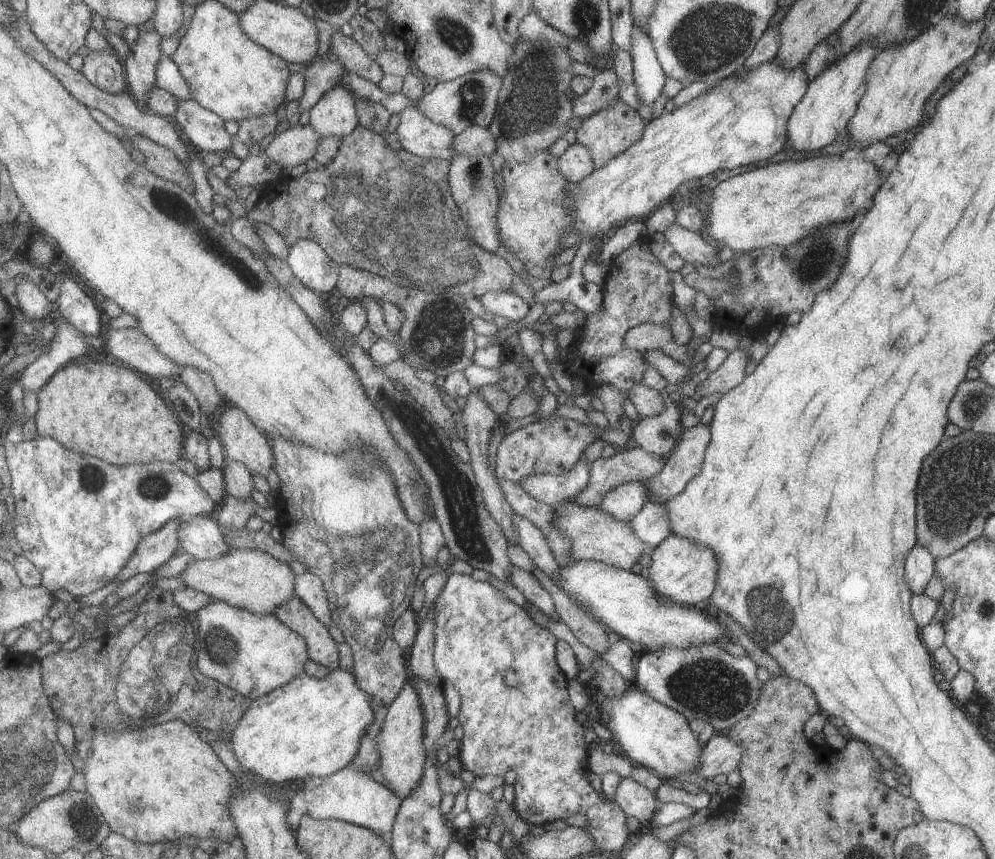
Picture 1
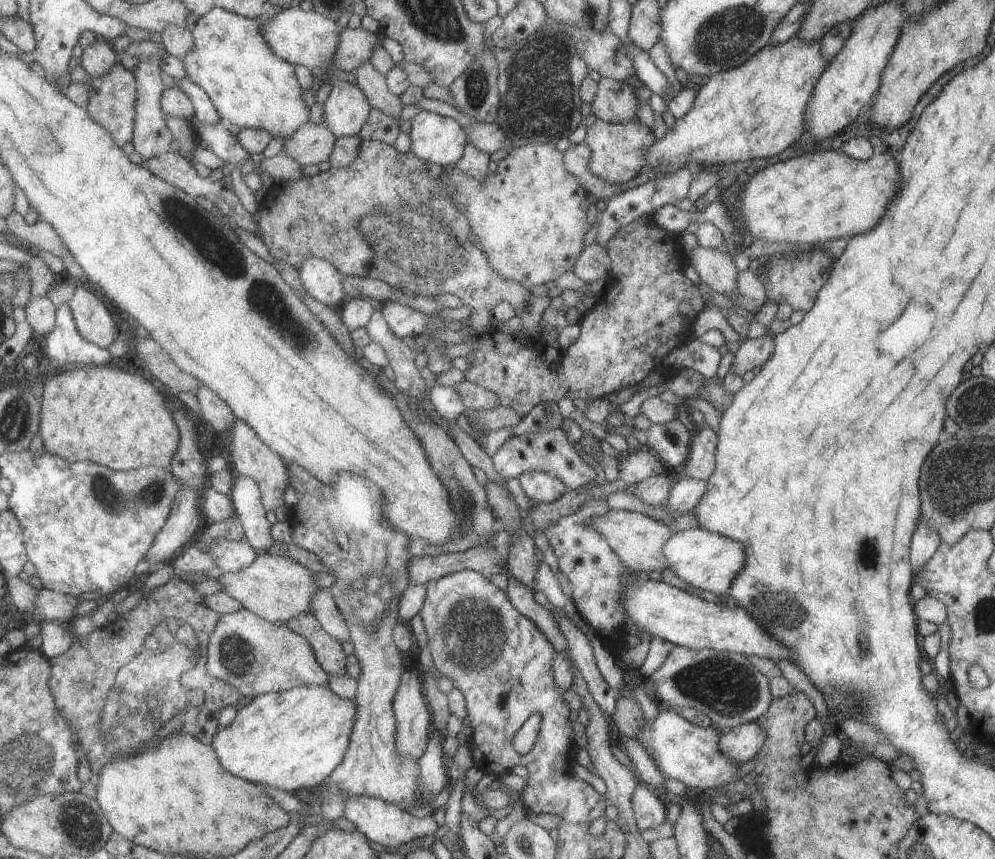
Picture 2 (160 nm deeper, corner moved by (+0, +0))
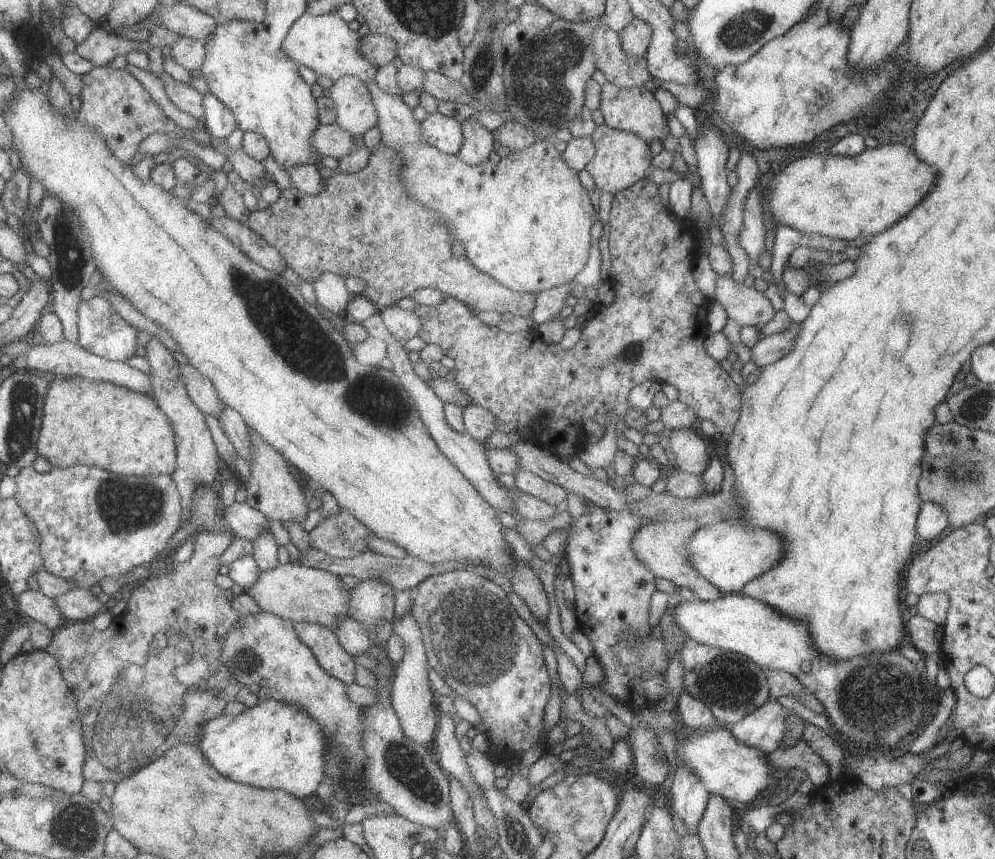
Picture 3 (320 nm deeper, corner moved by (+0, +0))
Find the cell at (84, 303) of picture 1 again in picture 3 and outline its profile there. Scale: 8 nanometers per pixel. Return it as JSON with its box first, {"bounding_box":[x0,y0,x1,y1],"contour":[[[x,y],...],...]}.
{"bounding_box":[79,294,138,362],"contour":[[[100,294],[79,302],[79,342],[90,354],[101,356],[109,361],[126,362],[136,354],[138,328],[130,325],[112,307],[110,301]]]}

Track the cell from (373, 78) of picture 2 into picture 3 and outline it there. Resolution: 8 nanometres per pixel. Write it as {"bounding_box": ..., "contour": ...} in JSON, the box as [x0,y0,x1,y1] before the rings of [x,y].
{"bounding_box":[366,80,598,294],"contour":[[[375,80],[366,84],[379,116],[377,127],[381,132],[381,142],[393,148],[403,162],[403,167],[399,170],[399,175],[401,176],[401,181],[405,186],[406,192],[421,205],[424,205],[431,211],[440,213],[445,218],[447,230],[454,237],[454,240],[458,240],[458,242],[464,244],[465,254],[463,256],[467,258],[467,261],[472,266],[475,266],[480,272],[495,278],[514,292],[534,294],[569,283],[579,272],[584,270],[589,259],[589,250],[591,249],[591,245],[594,244],[592,237],[590,237],[590,228],[594,226],[594,222],[598,219],[598,212],[592,207],[590,195],[588,195],[589,191],[586,187],[582,186],[580,179],[578,179],[578,171],[570,168],[564,160],[563,153],[554,147],[555,140],[540,140],[540,142],[525,149],[512,151],[508,157],[502,157],[496,164],[488,158],[480,162],[480,164],[469,165],[458,155],[448,155],[425,142],[421,122],[416,120],[413,109],[404,102],[401,96],[389,95],[387,92],[384,92]]]}

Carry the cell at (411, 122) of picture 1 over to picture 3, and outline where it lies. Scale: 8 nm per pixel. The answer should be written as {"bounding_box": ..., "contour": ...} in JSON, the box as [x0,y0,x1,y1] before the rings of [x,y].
{"bounding_box":[422,111,463,155],"contour":[[[438,111],[430,113],[422,122],[425,142],[448,155],[458,155],[463,145],[463,124],[454,117]]]}

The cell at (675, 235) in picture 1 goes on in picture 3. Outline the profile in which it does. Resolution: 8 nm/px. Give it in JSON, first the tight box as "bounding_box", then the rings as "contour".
{"bounding_box":[714,275,775,328],"contour":[[[731,275],[718,278],[714,300],[724,306],[729,318],[740,327],[748,325],[760,328],[775,315],[774,308],[764,293],[738,284]]]}

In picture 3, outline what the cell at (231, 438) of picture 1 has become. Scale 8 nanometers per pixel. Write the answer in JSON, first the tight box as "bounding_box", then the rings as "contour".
{"bounding_box":[243,428,308,525],"contour":[[[249,428],[251,443],[253,444],[253,462],[250,479],[243,480],[247,489],[245,500],[252,508],[265,514],[270,520],[282,522],[298,522],[300,525],[307,519],[308,501],[305,497],[306,489],[295,479],[289,469],[287,460],[273,446],[270,446],[256,431]]]}

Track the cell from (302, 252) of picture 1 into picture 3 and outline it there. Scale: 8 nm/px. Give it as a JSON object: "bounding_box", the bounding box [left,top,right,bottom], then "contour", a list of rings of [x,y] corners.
{"bounding_box":[312,273,352,316],"contour":[[[322,273],[312,284],[319,306],[338,316],[345,314],[352,296],[345,285],[344,277]]]}

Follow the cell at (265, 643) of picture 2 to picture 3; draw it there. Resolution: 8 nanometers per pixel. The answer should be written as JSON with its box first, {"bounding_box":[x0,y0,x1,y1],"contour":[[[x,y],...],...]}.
{"bounding_box":[220,612,378,808],"contour":[[[266,612],[244,615],[226,633],[220,662],[230,669],[234,680],[245,684],[260,702],[274,699],[294,705],[319,723],[329,744],[325,748],[325,774],[349,795],[350,808],[378,801],[365,797],[363,774],[369,760],[361,747],[365,731],[363,707],[350,700],[345,682],[321,668],[312,650],[298,638],[292,621]]]}

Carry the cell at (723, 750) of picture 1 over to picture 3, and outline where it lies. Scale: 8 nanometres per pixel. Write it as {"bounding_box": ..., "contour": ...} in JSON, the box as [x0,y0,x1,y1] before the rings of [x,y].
{"bounding_box":[730,699,791,754],"contour":[[[767,699],[760,708],[732,725],[730,732],[736,740],[769,754],[780,747],[785,739],[786,719],[791,712],[780,701]]]}

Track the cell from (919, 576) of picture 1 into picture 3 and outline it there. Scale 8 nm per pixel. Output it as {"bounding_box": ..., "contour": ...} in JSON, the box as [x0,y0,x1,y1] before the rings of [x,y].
{"bounding_box":[917,501,949,545],"contour":[[[924,501],[917,520],[917,538],[922,545],[935,542],[936,536],[949,525],[948,511],[935,502]]]}

